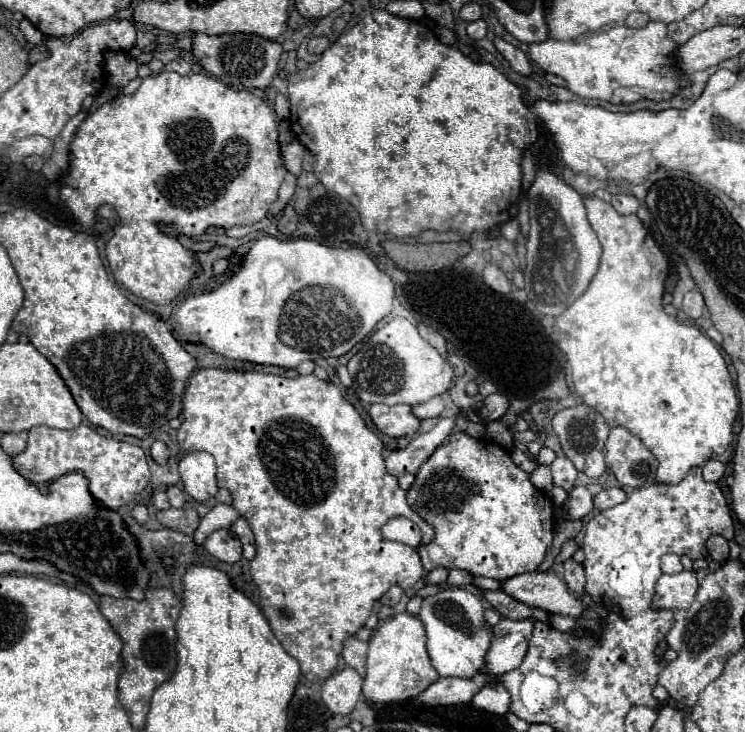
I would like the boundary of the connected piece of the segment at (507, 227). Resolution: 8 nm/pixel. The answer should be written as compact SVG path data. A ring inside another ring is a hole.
M509 220L509 222L505 222L505 224L501 226L501 234L505 236L505 240L509 240L509 242L515 242L515 240L517 240L517 236L519 236L519 224L517 224L515 220Z

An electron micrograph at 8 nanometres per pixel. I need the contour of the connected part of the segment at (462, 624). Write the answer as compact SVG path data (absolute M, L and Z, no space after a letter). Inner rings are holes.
M443 588L435 596L423 598L419 618L427 632L427 652L439 676L469 678L485 668L485 656L493 638L493 628L483 618L481 600L465 588Z

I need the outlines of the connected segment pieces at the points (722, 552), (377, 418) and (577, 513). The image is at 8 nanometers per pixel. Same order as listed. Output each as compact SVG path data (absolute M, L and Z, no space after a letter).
M711 536L707 540L707 550L709 550L709 556L719 562L719 564L725 564L727 556L729 556L729 542L723 538L723 536Z
M371 404L369 416L383 434L393 436L393 438L413 436L421 424L421 420L411 414L411 406Z
M575 486L569 492L569 508L567 508L567 516L571 520L579 520L583 516L587 516L593 510L593 496L589 494L587 486Z

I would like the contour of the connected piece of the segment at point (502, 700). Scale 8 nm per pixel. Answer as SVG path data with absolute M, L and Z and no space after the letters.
M497 684L497 686L483 686L469 704L473 708L485 710L497 716L505 716L509 712L511 702L509 702L509 692L505 690L505 686Z

